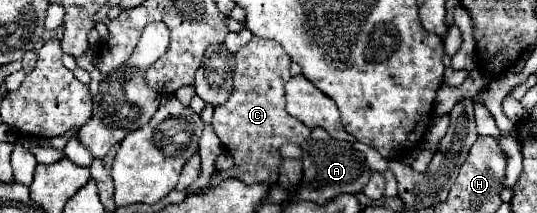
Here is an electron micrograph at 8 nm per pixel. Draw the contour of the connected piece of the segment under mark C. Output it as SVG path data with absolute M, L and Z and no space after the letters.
M254 37L236 53L234 69L234 89L224 105L214 109L212 125L220 137L224 149L232 155L234 167L220 171L210 183L220 183L222 177L238 177L244 183L276 183L280 175L282 155L278 153L282 145L294 143L304 145L310 129L296 121L286 111L286 93L284 85L290 79L290 57L284 53L282 45L270 39Z

